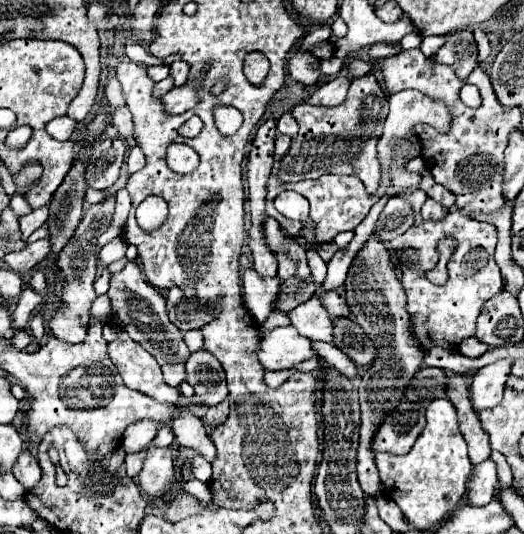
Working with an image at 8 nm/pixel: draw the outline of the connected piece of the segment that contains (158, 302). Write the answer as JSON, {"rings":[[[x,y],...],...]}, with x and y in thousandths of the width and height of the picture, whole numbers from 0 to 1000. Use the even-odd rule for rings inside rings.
{"rings":[[[244,489],[244,496],[237,500],[233,511],[214,515],[206,556],[214,564],[214,601],[221,609],[229,609],[237,620],[244,620],[244,627],[260,642],[267,642],[286,665],[294,665],[294,672],[309,687],[313,713],[321,721],[344,725],[347,713],[355,710],[351,706],[351,684],[363,669],[363,657],[351,642],[351,624],[340,620],[321,597],[313,552],[275,526],[275,515],[260,493]]]}

